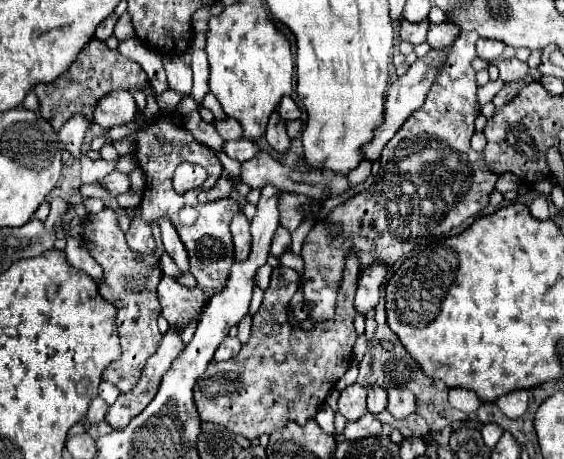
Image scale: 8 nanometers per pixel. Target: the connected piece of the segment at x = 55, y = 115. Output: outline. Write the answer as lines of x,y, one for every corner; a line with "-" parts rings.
92,39
76,57
76,61
54,81
54,83
40,83
34,87
34,93
40,101
40,115
54,127
54,131
58,133
62,129
62,125
74,117
74,115
84,115
84,119
88,121
88,125
94,123
94,109
98,105
98,101
116,91
116,89
144,89
144,87
152,87
148,75
144,73
144,69
122,57
118,51
108,49
108,45
104,41

